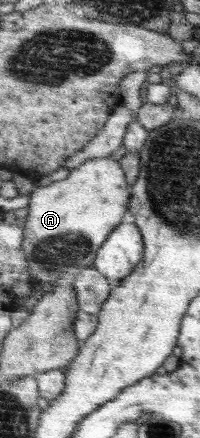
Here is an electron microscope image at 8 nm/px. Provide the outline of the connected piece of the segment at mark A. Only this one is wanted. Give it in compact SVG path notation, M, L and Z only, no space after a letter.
M97 158L69 171L68 176L44 187L34 186L29 199L27 226L24 229L23 249L29 261L31 274L40 281L48 283L58 281L64 273L78 273L70 269L84 269L95 263L95 257L103 241L121 224L122 217L129 209L131 199L130 185L119 161L109 158Z

